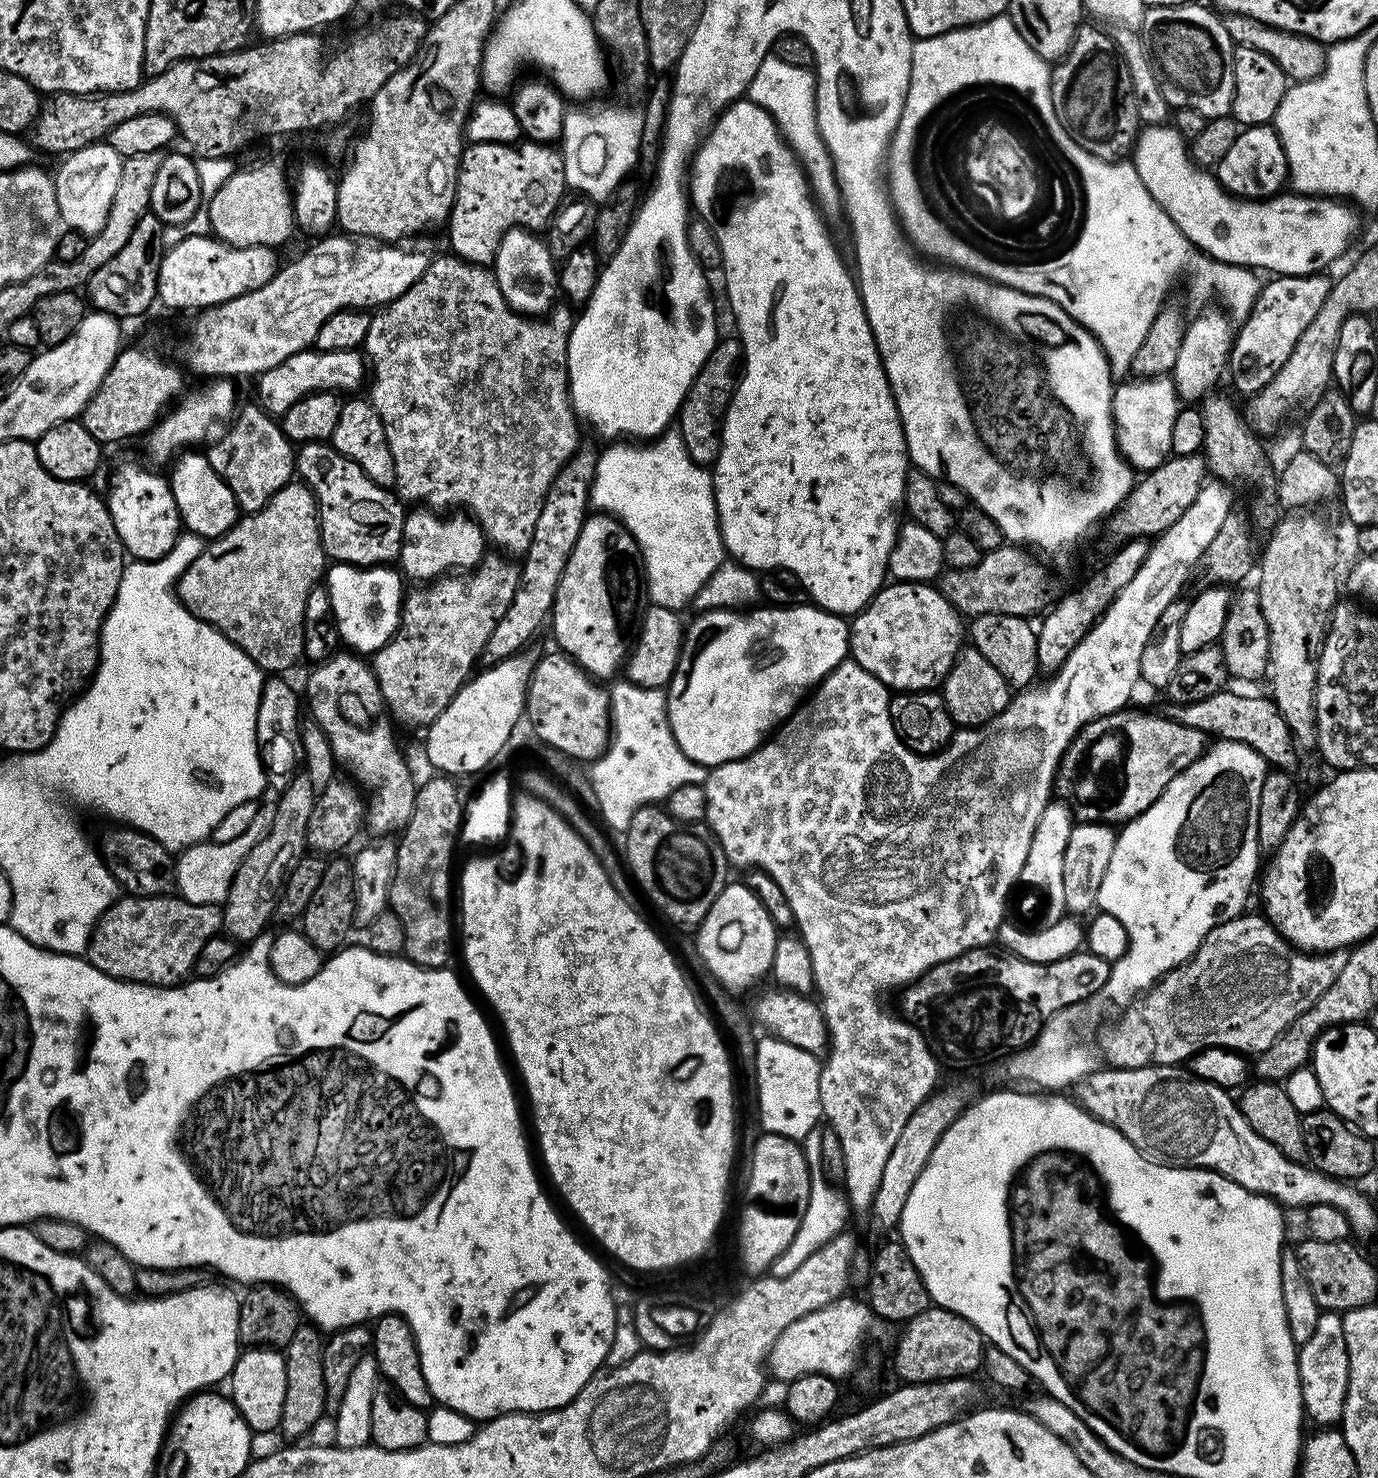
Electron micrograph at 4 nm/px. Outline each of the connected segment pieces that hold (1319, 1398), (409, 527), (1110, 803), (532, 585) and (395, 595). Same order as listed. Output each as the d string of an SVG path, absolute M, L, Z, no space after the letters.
M1321 1311L1314 1335L1298 1348L1296 1374L1300 1403L1304 1405L1305 1417L1311 1423L1313 1420L1316 1426L1336 1426L1344 1419L1350 1378L1350 1358L1342 1330L1343 1321L1344 1317L1339 1312Z
M417 507L417 512L409 511L404 518L404 541L400 547L399 567L403 575L412 582L427 582L436 577L451 573L453 570L471 570L485 559L484 544L486 537L479 523L468 514L443 515Z
M1121 710L1109 716L1093 718L1085 728L1077 732L1064 754L1058 788L1069 796L1067 799L1077 821L1120 826L1135 816L1141 816L1163 794L1168 783L1206 751L1206 736L1198 729L1168 720L1163 714L1151 716L1148 712L1128 711Z
M577 451L576 455L561 468L555 482L552 483L546 502L542 506L542 514L538 514L530 546L519 565L520 584L516 587L512 604L506 610L506 614L502 614L498 626L494 626L494 634L490 634L484 647L483 655L489 656L489 661L495 662L504 660L507 656L517 655L521 649L530 644L532 635L543 624L545 627L552 603L556 600L558 582L566 570L566 562L574 550L574 542L578 542L578 534L590 512L588 488L590 492L590 481L596 475L597 463L598 456L595 451L593 453Z
M336 562L327 569L326 587L330 594L332 617L336 619L341 641L353 653L374 654L396 633L396 627L400 624L400 609L406 595L403 583L405 581L401 573L392 566Z

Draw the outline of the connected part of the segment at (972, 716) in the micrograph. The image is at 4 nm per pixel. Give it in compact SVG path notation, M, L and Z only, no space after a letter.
M971 646L961 647L951 670L944 677L942 695L953 725L960 728L983 728L991 724L1014 700L1013 689L1009 688L1006 678L1002 678L1002 674L998 674L998 670L994 670L994 666Z

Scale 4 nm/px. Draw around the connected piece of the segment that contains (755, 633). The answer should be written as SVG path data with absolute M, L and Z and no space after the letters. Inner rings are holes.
M800 602L795 606L763 607L757 607L755 610L710 609L693 615L692 624L690 620L690 623L684 629L684 645L680 651L680 661L666 689L668 721L670 722L670 730L674 734L674 742L678 742L682 754L686 754L686 758L690 758L696 764L703 764L709 770L731 760L740 760L744 756L749 756L750 753L755 752L765 740L769 739L773 729L796 711L801 701L809 695L810 690L815 689L821 680L828 677L830 670L837 668L850 652L848 646L850 624L845 617L835 616L833 612L826 612L823 608L817 608L808 602L805 602L805 604Z

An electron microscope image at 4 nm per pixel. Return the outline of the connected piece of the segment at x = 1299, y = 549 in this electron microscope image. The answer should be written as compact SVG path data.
M1288 514L1288 517L1281 519L1276 527L1271 529L1268 545L1264 548L1264 557L1262 555L1258 560L1258 574L1260 570L1260 584L1258 591L1260 594L1260 605L1262 614L1266 614L1266 626L1270 630L1270 680L1272 676L1272 692L1270 699L1276 704L1280 715L1285 719L1286 726L1289 727L1290 735L1295 741L1297 749L1304 748L1315 749L1316 745L1316 660L1320 656L1320 649L1324 646L1324 633L1326 625L1330 619L1330 613L1337 603L1336 597L1336 540L1332 537L1332 532L1328 529L1328 524L1320 516L1304 516L1308 514Z

